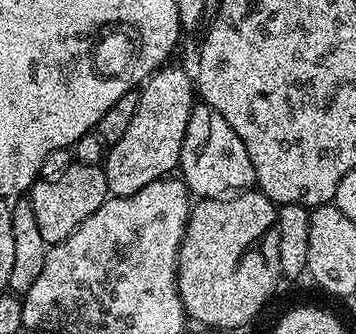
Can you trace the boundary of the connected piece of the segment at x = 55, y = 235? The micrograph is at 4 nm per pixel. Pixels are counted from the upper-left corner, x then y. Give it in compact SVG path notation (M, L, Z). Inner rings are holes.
M73 163L66 171L58 173L54 179L38 178L37 182L29 188L27 198L31 209L35 209L35 222L39 224L39 233L43 233L43 241L47 245L62 243L71 232L99 205L103 205L109 195L109 186L105 176L104 166L93 163Z

